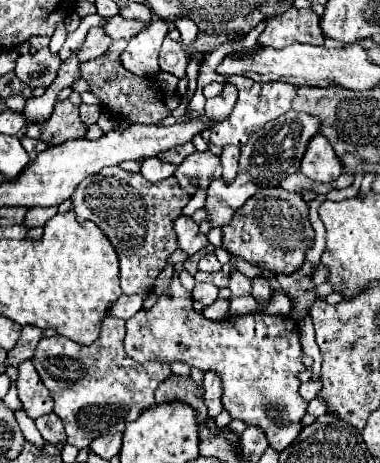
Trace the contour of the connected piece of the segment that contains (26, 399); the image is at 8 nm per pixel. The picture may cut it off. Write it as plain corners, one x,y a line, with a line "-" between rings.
25,360
17,366
17,390
19,400
29,418
39,418
53,412
53,400
43,386
39,374
35,374
35,366
31,360

